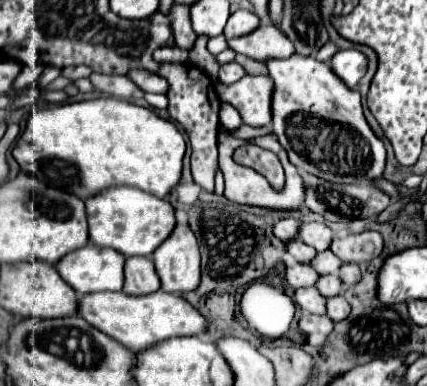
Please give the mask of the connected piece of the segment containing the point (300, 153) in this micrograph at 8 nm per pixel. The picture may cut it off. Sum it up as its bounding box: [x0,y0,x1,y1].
[265,55,385,183]

